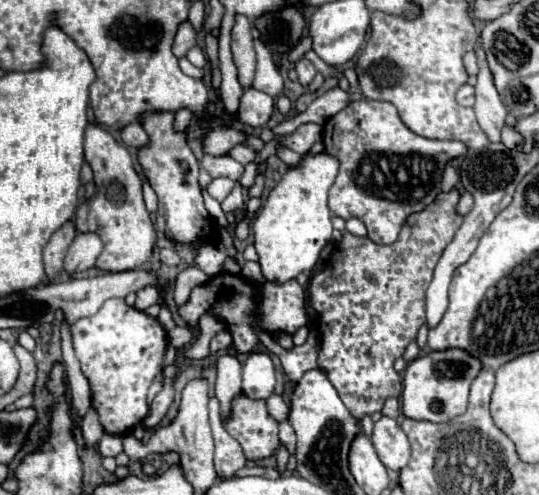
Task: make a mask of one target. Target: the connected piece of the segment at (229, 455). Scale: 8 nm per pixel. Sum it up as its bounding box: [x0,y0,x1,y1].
[210,396,246,478]

